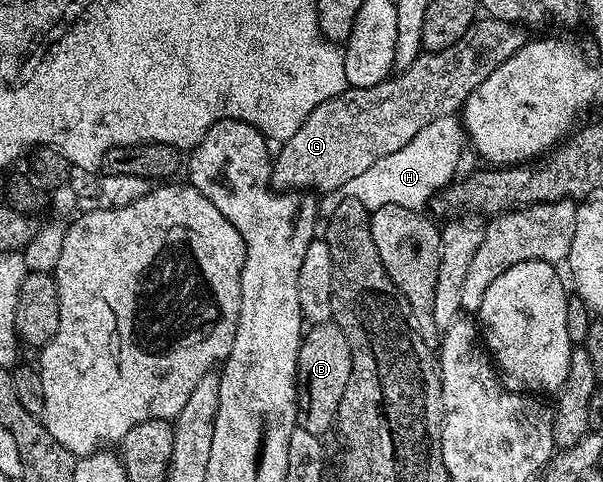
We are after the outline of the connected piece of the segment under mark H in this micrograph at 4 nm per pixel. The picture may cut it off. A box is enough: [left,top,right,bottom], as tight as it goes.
[344,115,467,210]

